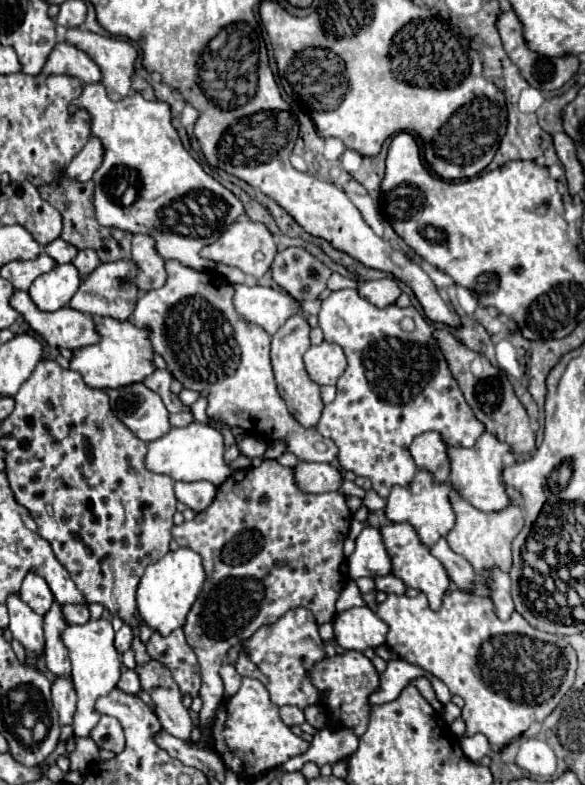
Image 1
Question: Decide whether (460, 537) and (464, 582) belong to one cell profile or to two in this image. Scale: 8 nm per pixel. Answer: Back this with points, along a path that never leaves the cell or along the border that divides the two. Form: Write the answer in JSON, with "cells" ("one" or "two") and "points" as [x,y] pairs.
{"cells":"two","points":[[446,537],[450,548],[456,554],[463,556],[472,565],[478,580]]}

